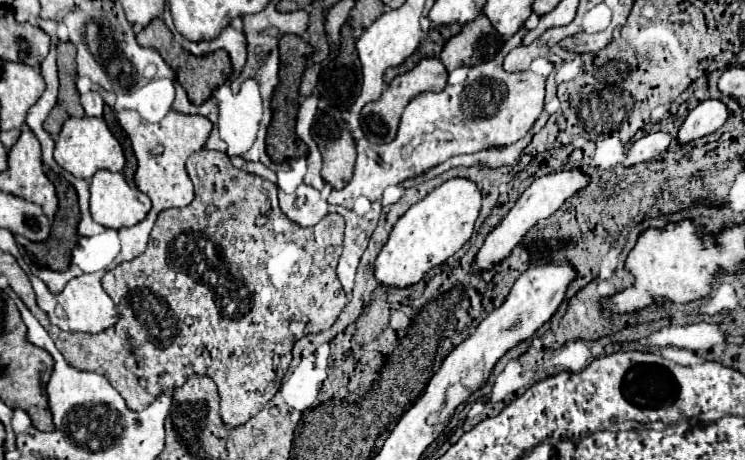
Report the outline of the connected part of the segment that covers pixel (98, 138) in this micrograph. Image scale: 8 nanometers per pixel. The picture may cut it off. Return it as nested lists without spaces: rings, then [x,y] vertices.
[[[69,117],[63,123],[63,129],[61,129],[59,139],[55,143],[55,161],[65,171],[69,171],[71,175],[81,177],[81,179],[91,179],[91,175],[99,169],[121,171],[125,165],[121,145],[101,117],[81,117],[81,119]]]

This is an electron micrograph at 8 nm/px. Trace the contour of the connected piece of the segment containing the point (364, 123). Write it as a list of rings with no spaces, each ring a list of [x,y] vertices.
[[[437,57],[431,59],[421,59],[411,71],[397,75],[389,87],[381,93],[379,99],[367,103],[361,111],[361,129],[365,133],[365,137],[373,143],[389,143],[395,137],[397,125],[399,125],[399,117],[403,113],[403,107],[419,93],[423,91],[441,91],[447,85],[447,69],[443,67],[443,63]]]

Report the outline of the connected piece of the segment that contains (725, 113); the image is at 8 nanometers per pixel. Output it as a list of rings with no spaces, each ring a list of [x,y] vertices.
[[[707,99],[701,101],[685,119],[685,123],[679,129],[677,139],[681,143],[689,143],[693,139],[705,137],[713,131],[717,131],[729,117],[729,109],[719,99]]]

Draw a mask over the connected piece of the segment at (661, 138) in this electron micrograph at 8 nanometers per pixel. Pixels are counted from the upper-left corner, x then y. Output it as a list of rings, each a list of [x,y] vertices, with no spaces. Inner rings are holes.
[[[665,131],[647,133],[647,135],[643,135],[641,139],[637,139],[637,141],[631,145],[631,149],[629,149],[629,153],[627,153],[627,157],[625,157],[623,163],[629,167],[629,165],[641,163],[641,161],[651,161],[651,159],[655,159],[661,151],[665,151],[665,149],[669,147],[671,139],[673,139],[673,137],[671,137],[669,133],[665,133]]]

